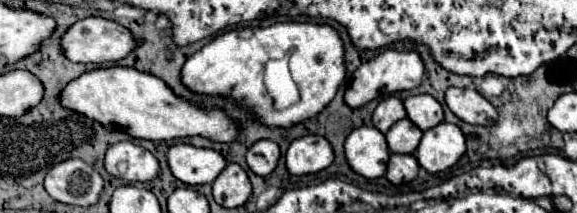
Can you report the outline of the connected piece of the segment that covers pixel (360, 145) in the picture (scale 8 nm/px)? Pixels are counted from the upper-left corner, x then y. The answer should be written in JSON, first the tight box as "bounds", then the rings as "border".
{"bounds":[346,127,390,179],"border":[[[358,127],[346,139],[346,159],[354,173],[376,179],[386,173],[390,151],[386,137],[374,127]]]}

